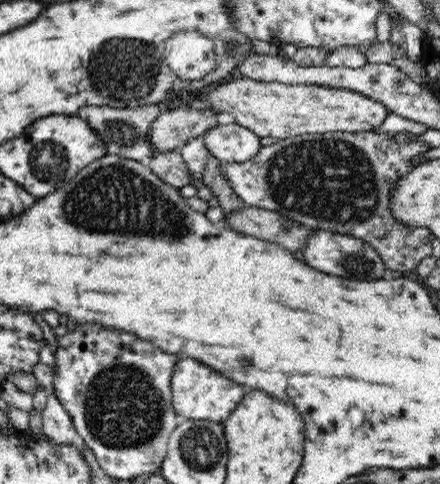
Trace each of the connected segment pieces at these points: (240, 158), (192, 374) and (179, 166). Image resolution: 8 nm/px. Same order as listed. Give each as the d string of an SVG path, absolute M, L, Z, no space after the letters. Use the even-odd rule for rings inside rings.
M238 123L214 125L200 136L211 156L222 163L241 163L250 160L261 147L259 136Z
M180 358L172 376L172 405L179 417L223 424L244 398L244 386L192 358Z
M179 150L154 154L150 169L168 186L179 189L186 186L186 184L191 184L188 167Z

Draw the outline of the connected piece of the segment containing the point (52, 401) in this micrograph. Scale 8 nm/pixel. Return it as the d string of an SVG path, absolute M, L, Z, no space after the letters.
M56 395L47 396L46 404L41 410L41 419L43 434L58 444L71 443L76 438L77 432L70 415Z

